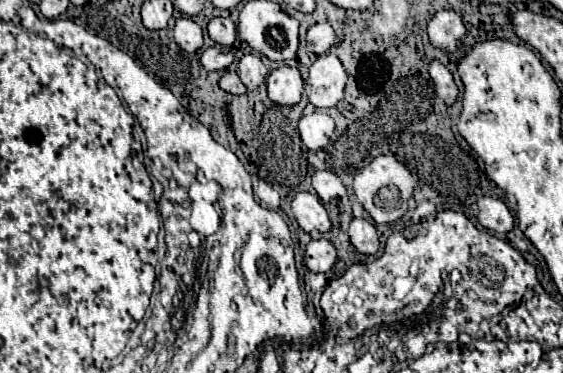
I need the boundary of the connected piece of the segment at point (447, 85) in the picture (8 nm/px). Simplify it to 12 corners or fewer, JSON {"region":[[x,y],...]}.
{"region":[[433,59],[429,67],[435,93],[443,103],[457,99],[457,85],[449,69]]}

